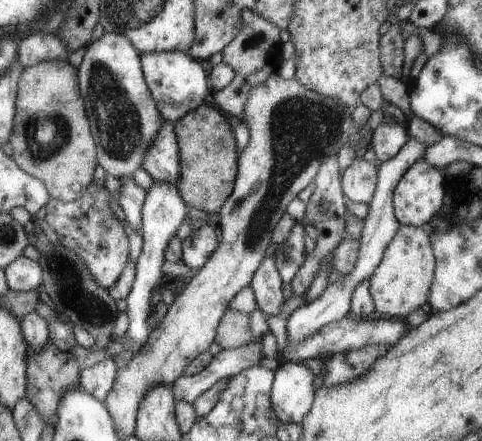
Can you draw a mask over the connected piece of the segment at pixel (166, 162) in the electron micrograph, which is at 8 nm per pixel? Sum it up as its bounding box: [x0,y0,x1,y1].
[141,121,181,187]

